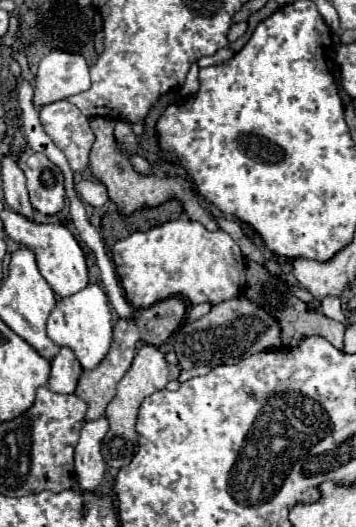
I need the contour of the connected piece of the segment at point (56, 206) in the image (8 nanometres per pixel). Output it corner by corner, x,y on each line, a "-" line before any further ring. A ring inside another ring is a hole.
26,148
18,156
18,166
26,176
26,188
34,210
54,216
64,208
64,176
42,152

